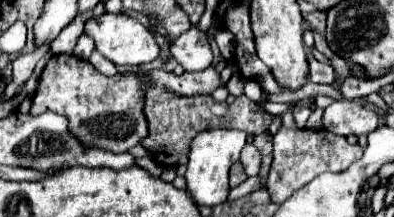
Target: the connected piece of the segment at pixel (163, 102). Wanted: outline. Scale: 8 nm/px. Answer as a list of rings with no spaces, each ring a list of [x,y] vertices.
[[[148,87],[146,97],[144,97],[144,115],[148,121],[148,137],[142,139],[142,147],[150,153],[150,157],[160,165],[160,167],[178,167],[186,165],[190,141],[196,137],[196,133],[204,129],[214,129],[214,127],[224,127],[224,129],[240,129],[246,131],[248,135],[260,135],[268,129],[272,115],[260,109],[252,99],[246,95],[238,97],[232,105],[228,103],[216,103],[210,95],[194,95],[194,97],[184,97],[176,95],[174,91],[168,89],[158,89],[158,87]]]

